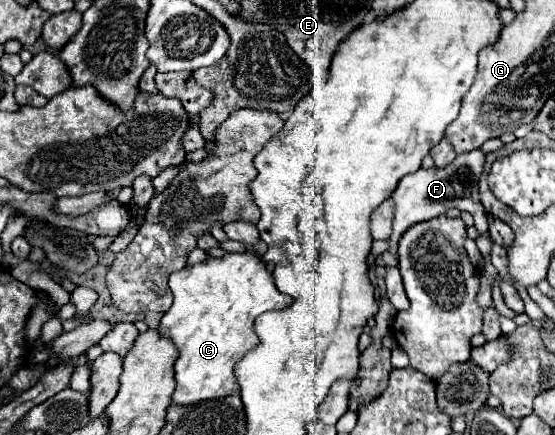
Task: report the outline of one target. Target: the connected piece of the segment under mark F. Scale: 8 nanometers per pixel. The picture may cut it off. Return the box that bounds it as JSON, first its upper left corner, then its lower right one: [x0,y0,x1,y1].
[388,149,488,255]

